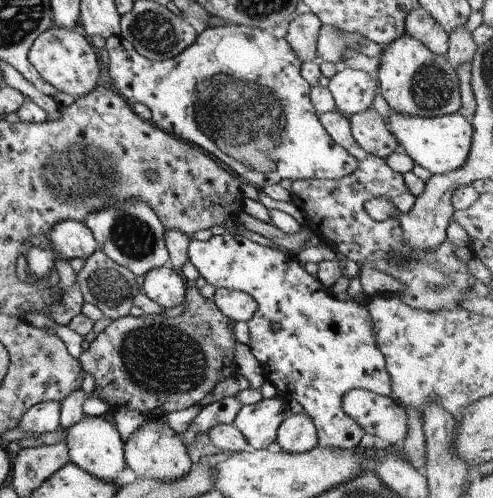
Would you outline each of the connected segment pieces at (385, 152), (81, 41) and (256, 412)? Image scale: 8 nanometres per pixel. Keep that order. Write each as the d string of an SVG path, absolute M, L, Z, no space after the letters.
M370 107L349 117L354 140L368 154L386 159L399 145L380 113Z
M52 26L38 35L38 38L32 43L27 57L48 84L54 86L57 91L66 92L77 98L88 94L97 87L100 62L96 57L96 50L92 47L94 46L76 30Z
M276 395L269 399L262 398L262 400L251 405L243 405L233 424L244 435L250 449L266 449L269 444L276 440L278 427L287 414L288 401L280 395Z

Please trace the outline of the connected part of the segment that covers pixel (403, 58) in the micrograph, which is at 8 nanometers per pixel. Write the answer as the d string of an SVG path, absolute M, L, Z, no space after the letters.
M405 33L384 46L379 60L379 90L391 109L403 115L437 117L458 112L461 86L446 55L437 55L417 38Z

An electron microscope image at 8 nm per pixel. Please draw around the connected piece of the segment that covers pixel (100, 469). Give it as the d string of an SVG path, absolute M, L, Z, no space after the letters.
M90 415L68 427L66 432L64 442L68 445L70 460L74 464L106 482L114 481L120 476L120 472L124 470L125 454L123 441L113 422L100 416Z

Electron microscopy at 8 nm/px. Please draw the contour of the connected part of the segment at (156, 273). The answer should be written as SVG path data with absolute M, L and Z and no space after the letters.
M170 264L153 268L144 275L142 292L165 309L185 302L189 283L180 272L175 271Z

